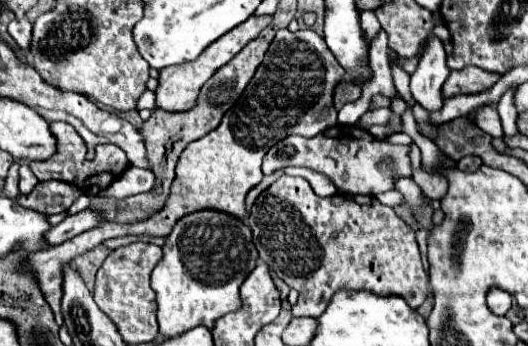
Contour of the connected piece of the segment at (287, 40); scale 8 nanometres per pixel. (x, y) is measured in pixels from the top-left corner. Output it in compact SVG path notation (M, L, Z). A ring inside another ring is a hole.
M287 28L277 30L265 60L259 64L237 104L225 112L221 124L213 132L191 142L181 152L175 168L175 180L171 184L171 194L169 200L165 200L165 208L161 208L161 212L153 212L153 216L147 216L145 220L127 224L107 220L71 240L65 240L63 244L29 256L29 266L37 274L39 286L49 306L53 308L57 324L63 324L63 268L69 266L75 256L93 250L103 240L117 236L167 236L181 216L203 208L215 208L243 218L245 194L263 178L261 160L265 152L285 136L315 136L337 124L333 90L341 78L341 64L337 68L335 56L329 52L325 40L317 32L291 32Z

